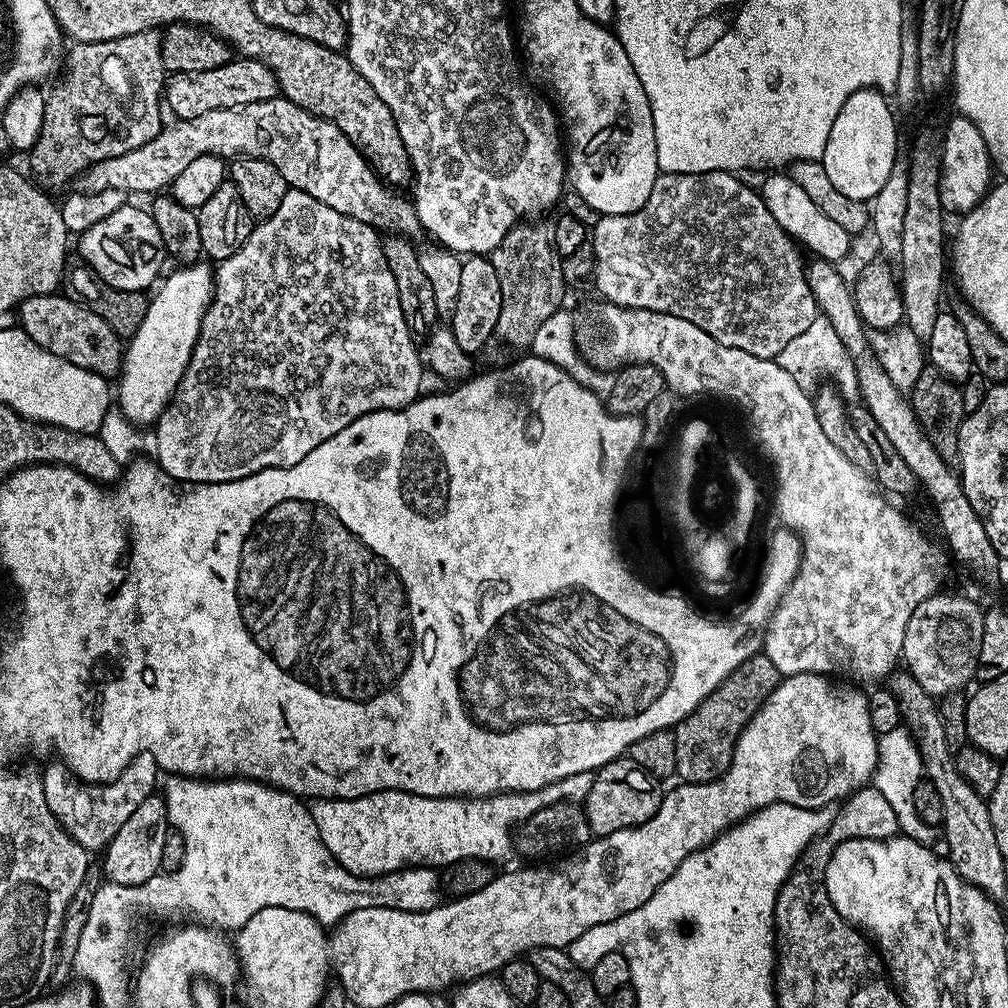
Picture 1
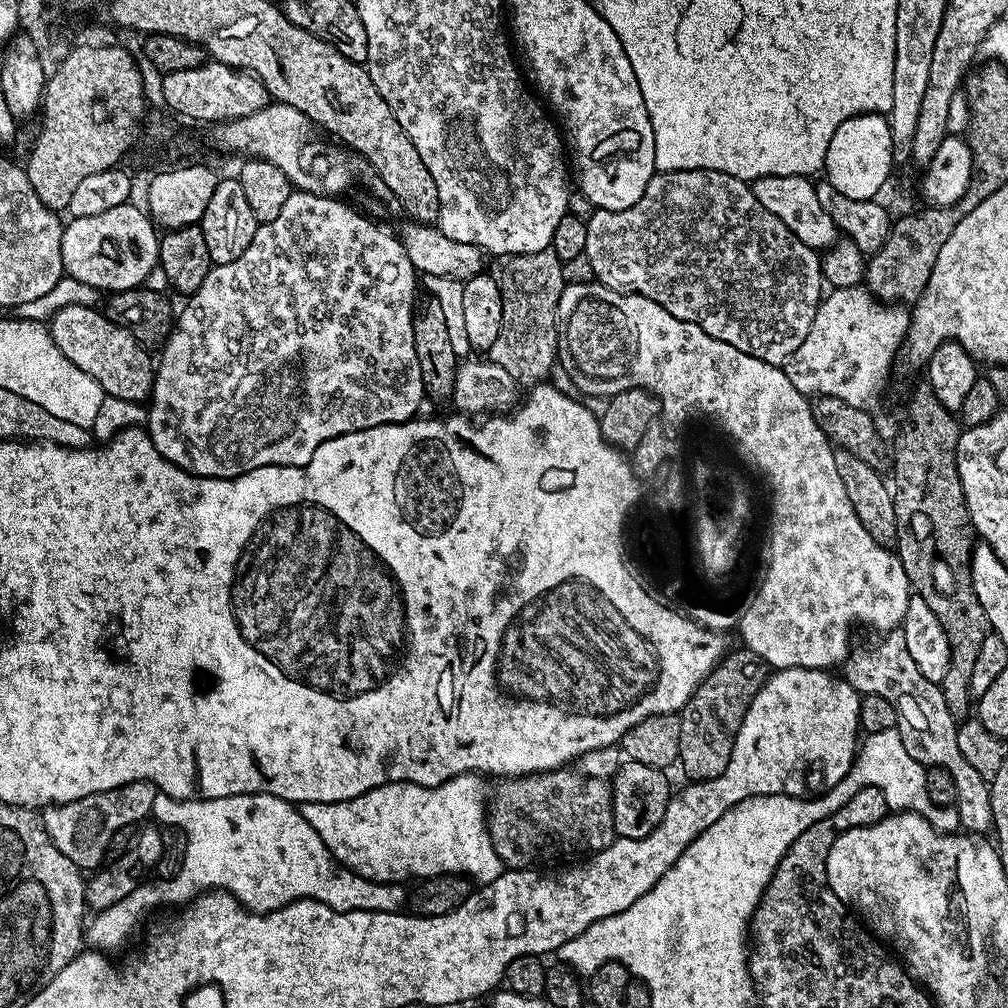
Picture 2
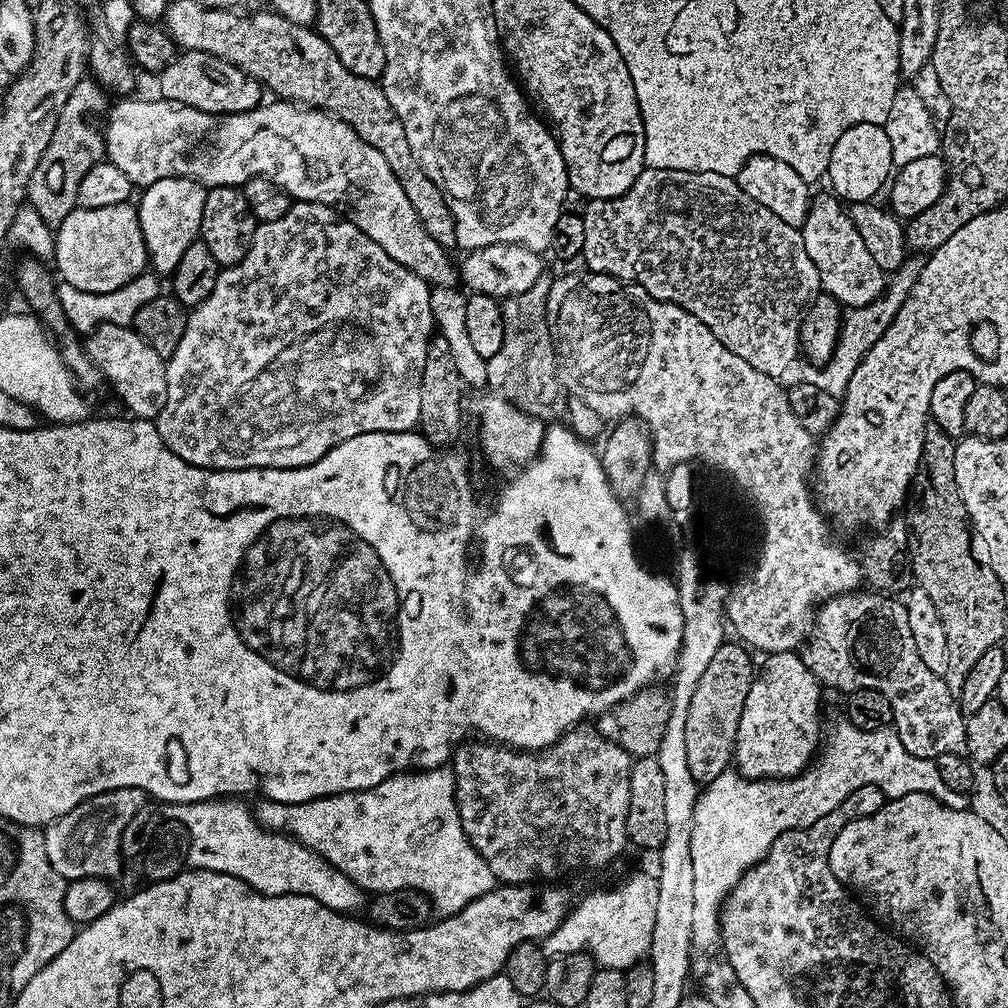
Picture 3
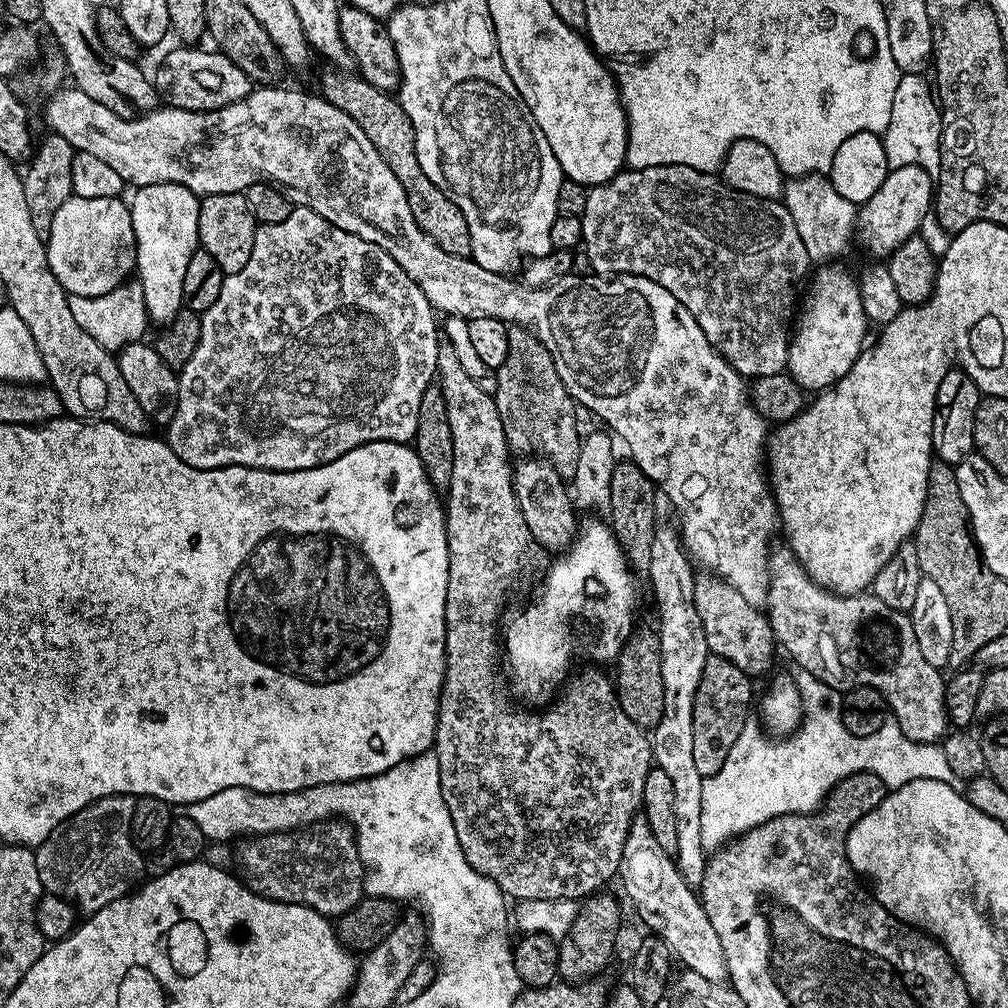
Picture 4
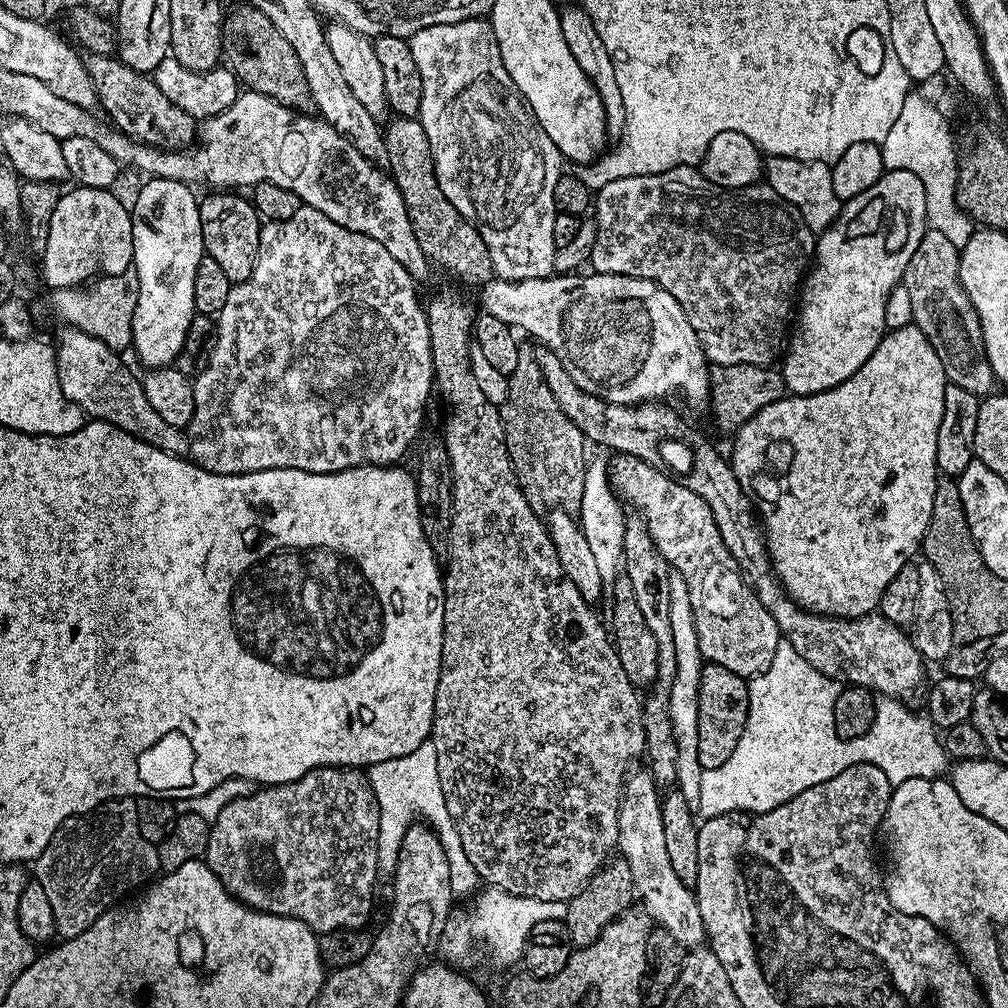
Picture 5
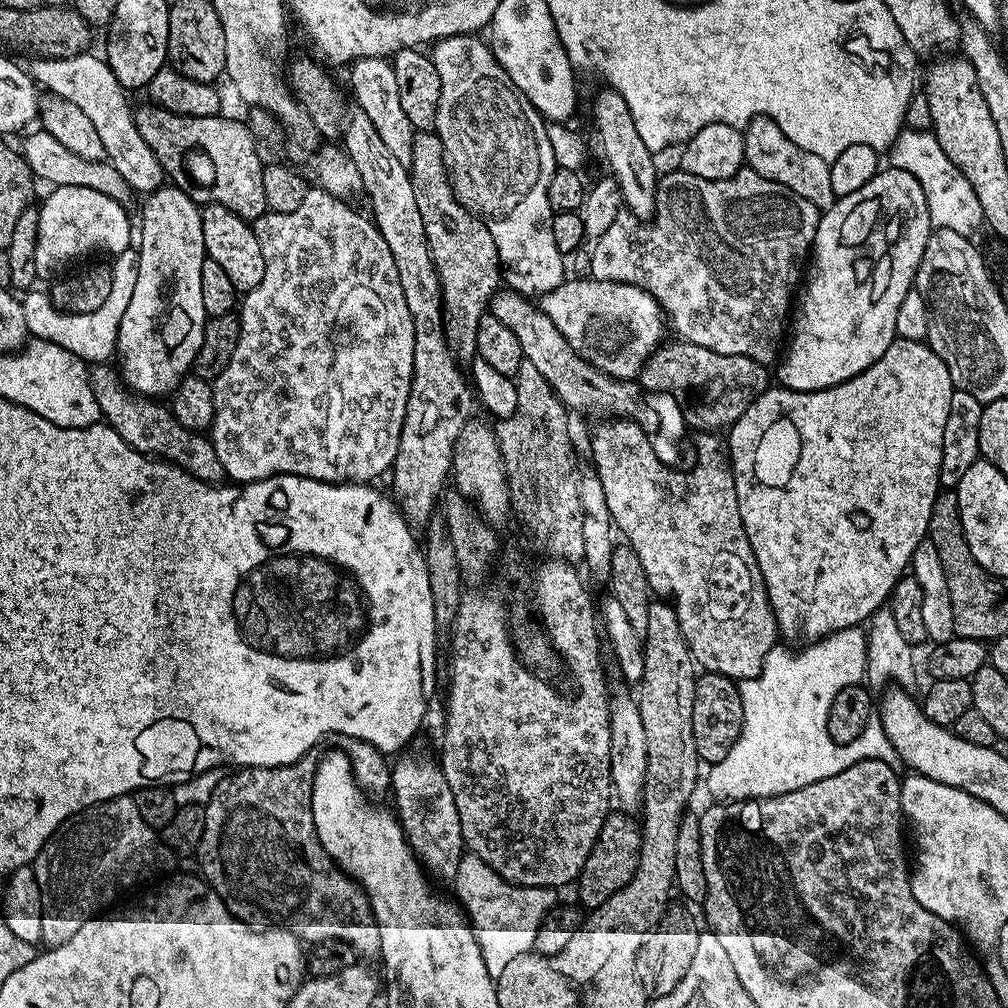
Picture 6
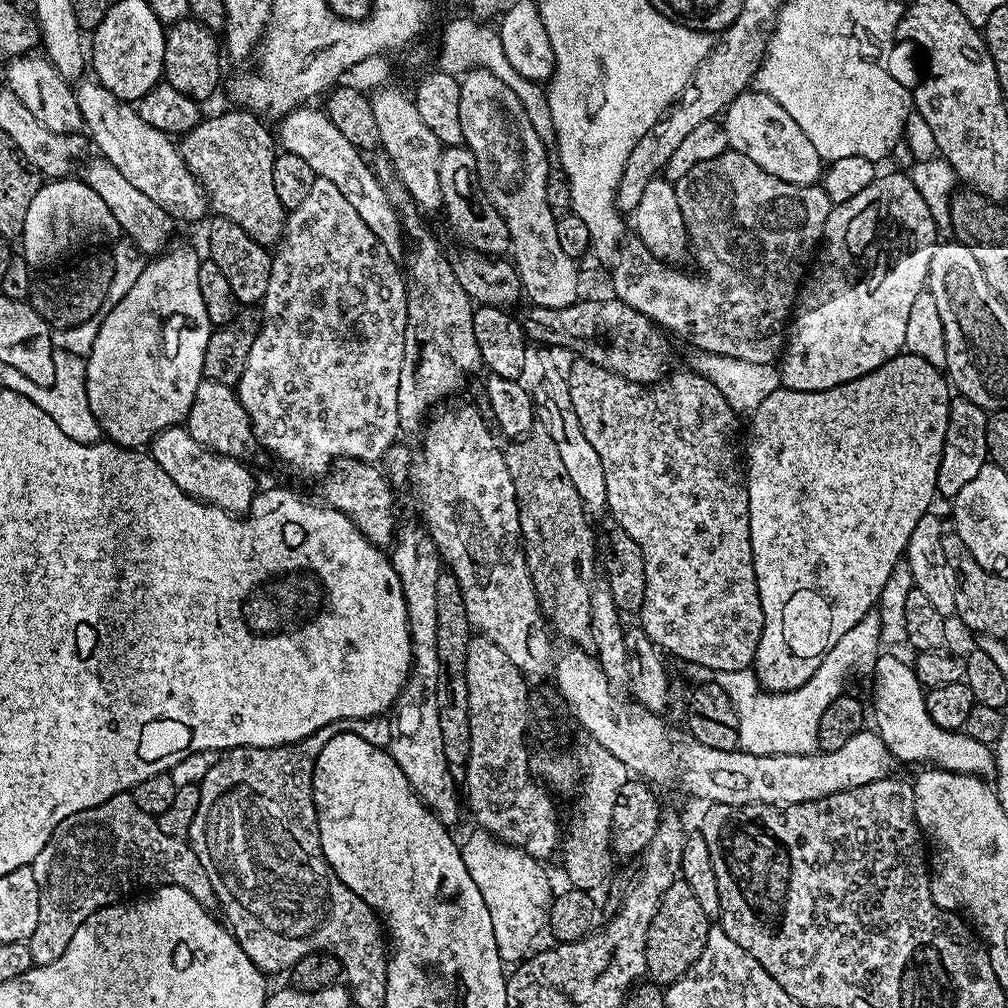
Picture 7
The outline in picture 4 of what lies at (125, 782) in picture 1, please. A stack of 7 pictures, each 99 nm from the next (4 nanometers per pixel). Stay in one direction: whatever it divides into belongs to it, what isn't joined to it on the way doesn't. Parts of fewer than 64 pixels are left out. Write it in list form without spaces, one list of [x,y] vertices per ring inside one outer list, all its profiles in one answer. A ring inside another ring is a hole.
[[[107,796],[92,801],[69,820],[63,820],[52,831],[50,838],[43,840],[35,849],[38,874],[45,893],[69,900],[81,913],[91,914],[127,896],[141,883],[145,875],[145,857],[132,839],[132,811],[136,802],[135,796]]]

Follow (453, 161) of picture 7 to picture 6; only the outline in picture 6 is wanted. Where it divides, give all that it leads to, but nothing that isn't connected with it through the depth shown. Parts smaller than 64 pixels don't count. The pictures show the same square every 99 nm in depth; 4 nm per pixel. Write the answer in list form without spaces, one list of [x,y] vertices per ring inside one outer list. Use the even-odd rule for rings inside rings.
[[[435,131],[415,133],[412,157],[408,165],[411,185],[414,186],[414,198],[418,198],[418,211],[422,214],[422,226],[426,226],[426,242],[430,246],[430,254],[440,278],[440,289],[444,295],[444,337],[448,339],[448,345],[452,347],[457,357],[475,357],[478,322],[489,311],[493,293],[502,284],[502,265],[500,257],[496,255],[496,243],[483,220],[473,215],[453,194],[451,177],[444,159],[444,148]]]

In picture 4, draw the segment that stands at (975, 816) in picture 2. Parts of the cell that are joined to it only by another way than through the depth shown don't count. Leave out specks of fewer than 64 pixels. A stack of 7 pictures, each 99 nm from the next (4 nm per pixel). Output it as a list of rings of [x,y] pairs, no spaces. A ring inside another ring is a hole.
[[[787,546],[771,549],[768,566],[768,625],[777,645],[788,651],[797,669],[814,674],[842,694],[851,688],[878,690],[888,703],[891,719],[914,743],[935,744],[949,731],[944,709],[945,677],[941,669],[922,658],[909,613],[890,610],[871,594],[840,596],[829,592],[810,579]]]

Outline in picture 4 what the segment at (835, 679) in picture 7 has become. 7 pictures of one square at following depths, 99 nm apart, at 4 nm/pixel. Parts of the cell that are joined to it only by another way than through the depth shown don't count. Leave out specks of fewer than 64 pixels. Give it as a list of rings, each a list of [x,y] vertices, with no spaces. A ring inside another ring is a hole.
[[[803,670],[797,671],[794,679],[802,705],[799,728],[787,738],[769,738],[755,728],[755,723],[749,722],[742,734],[738,734],[738,742],[734,742],[726,762],[722,762],[722,770],[704,777],[702,846],[706,853],[715,853],[750,829],[779,816],[815,812],[833,786],[855,772],[874,774],[890,790],[922,778],[946,782],[955,788],[961,785],[954,770],[947,765],[941,745],[908,740],[892,719],[874,734],[851,736],[842,722],[842,693]]]

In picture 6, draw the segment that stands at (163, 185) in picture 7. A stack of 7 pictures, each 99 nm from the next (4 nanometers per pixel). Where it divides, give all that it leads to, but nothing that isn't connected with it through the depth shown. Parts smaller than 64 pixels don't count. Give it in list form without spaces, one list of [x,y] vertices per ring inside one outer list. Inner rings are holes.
[[[92,52],[76,55],[68,59],[46,59],[35,57],[28,66],[29,75],[37,85],[45,88],[51,95],[62,97],[78,106],[82,114],[90,119],[102,141],[107,161],[118,170],[126,180],[131,191],[151,194],[163,187],[165,181],[164,168],[157,156],[148,146],[142,134],[138,132],[135,113],[130,106],[125,89],[115,78],[107,61],[96,57]]]

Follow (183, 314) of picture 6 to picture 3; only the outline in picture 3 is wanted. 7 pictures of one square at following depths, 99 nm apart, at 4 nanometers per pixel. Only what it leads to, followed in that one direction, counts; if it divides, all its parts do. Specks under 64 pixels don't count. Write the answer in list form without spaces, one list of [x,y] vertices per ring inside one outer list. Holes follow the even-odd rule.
[[[162,178],[158,182],[147,185],[141,192],[144,193],[140,196],[138,211],[140,213],[142,234],[148,251],[148,264],[152,272],[168,278],[171,277],[172,272],[178,266],[178,258],[182,258],[182,254],[186,254],[186,246],[193,244],[200,235],[202,210],[208,193],[204,185],[190,178]]]

